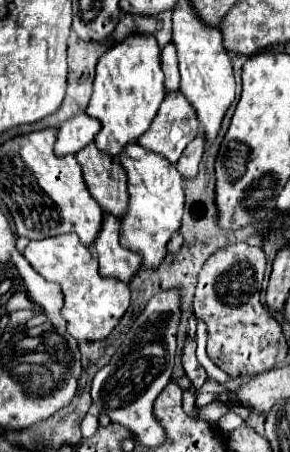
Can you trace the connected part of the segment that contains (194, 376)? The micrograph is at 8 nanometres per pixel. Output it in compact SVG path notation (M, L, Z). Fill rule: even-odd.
M188 339L188 341L186 341L186 347L184 347L184 357L182 357L182 361L184 361L184 369L186 369L186 375L190 377L192 385L194 385L196 389L200 389L200 383L204 383L206 373L202 373L202 369L200 369L202 365L198 363L194 351L196 351L196 343L192 343L192 341Z

